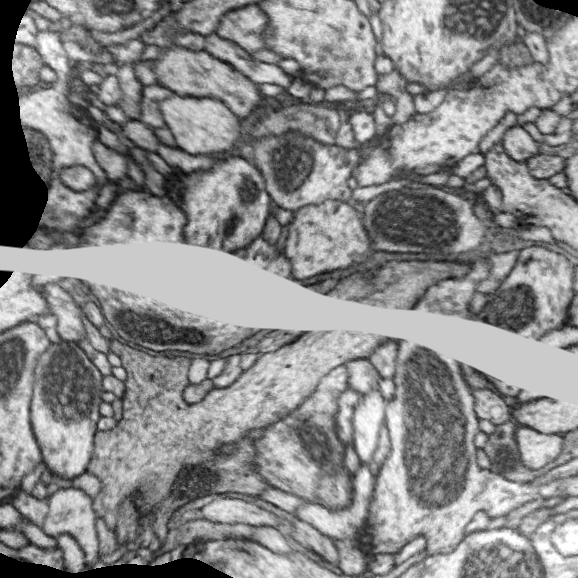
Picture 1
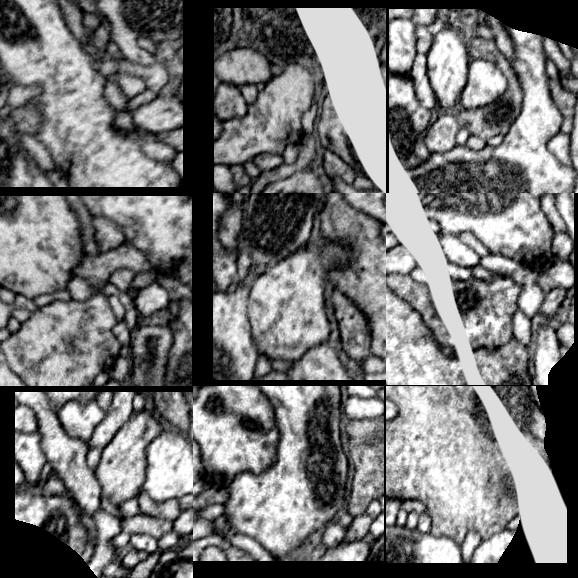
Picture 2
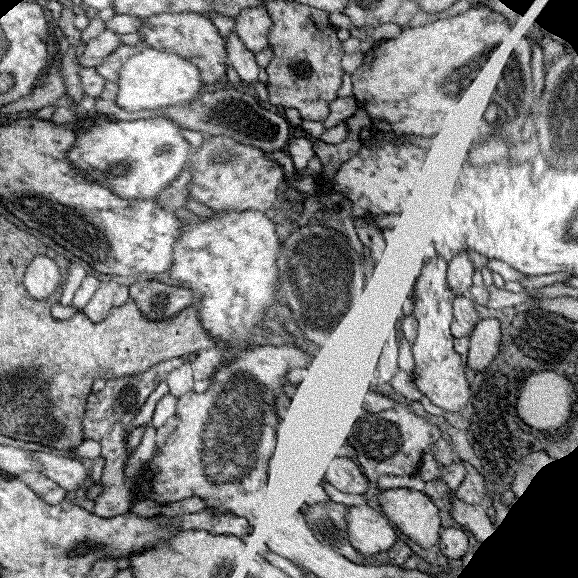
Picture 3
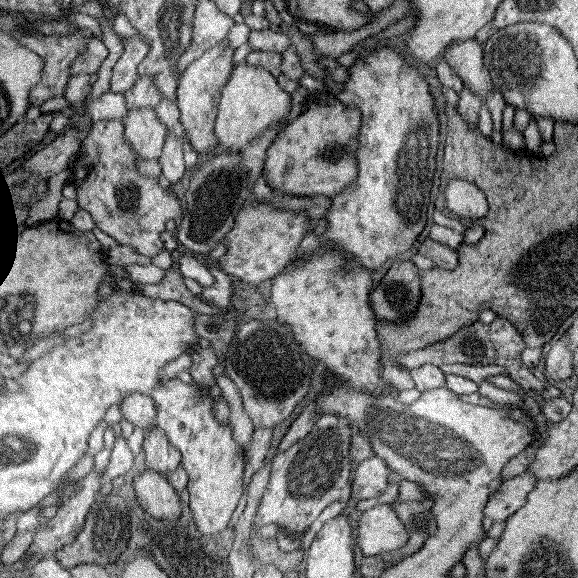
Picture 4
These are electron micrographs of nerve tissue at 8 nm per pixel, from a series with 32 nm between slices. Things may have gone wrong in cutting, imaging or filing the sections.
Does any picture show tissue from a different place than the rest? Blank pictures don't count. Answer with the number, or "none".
none

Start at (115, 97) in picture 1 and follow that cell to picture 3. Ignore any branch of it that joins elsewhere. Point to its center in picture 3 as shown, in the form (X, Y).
(97, 27)

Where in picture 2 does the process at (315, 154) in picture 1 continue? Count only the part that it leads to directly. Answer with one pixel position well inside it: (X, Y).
(222, 358)

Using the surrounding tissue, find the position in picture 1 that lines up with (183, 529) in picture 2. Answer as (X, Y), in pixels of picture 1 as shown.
(131, 132)

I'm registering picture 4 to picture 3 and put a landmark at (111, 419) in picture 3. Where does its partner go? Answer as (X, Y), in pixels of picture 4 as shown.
(499, 350)

